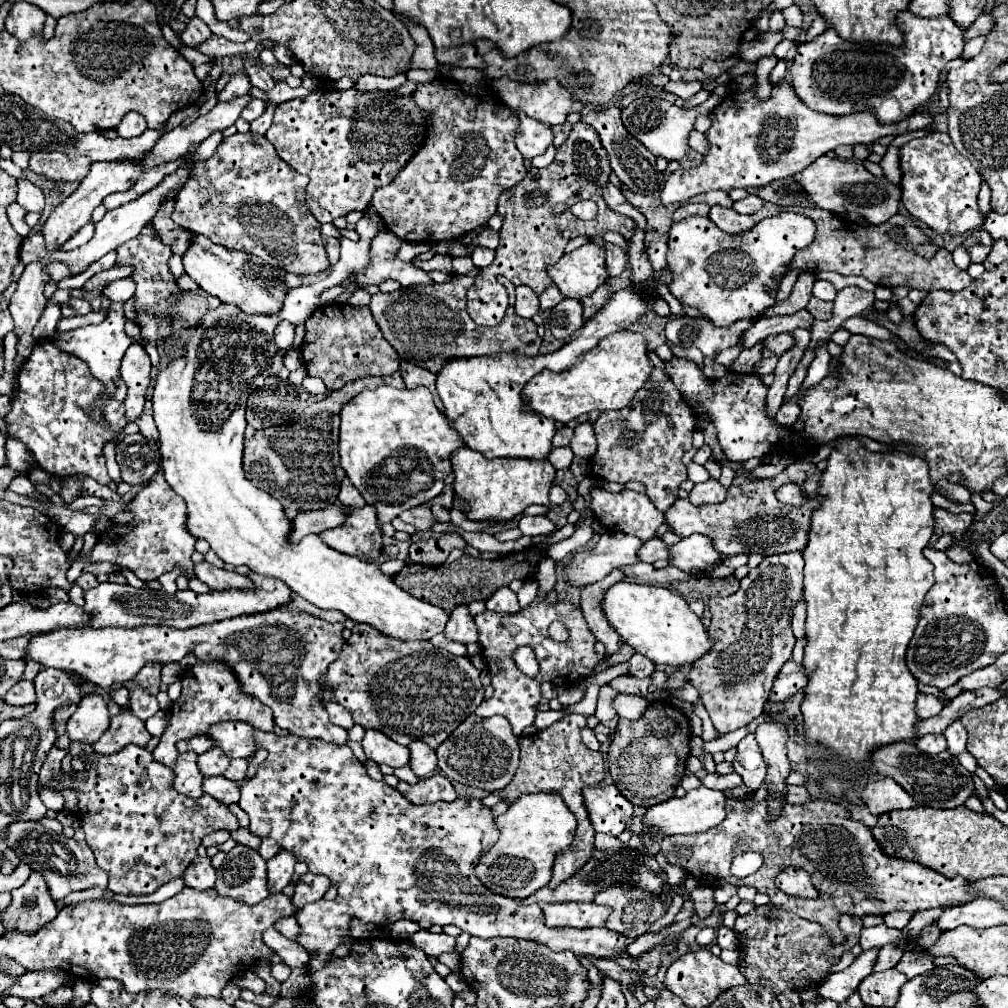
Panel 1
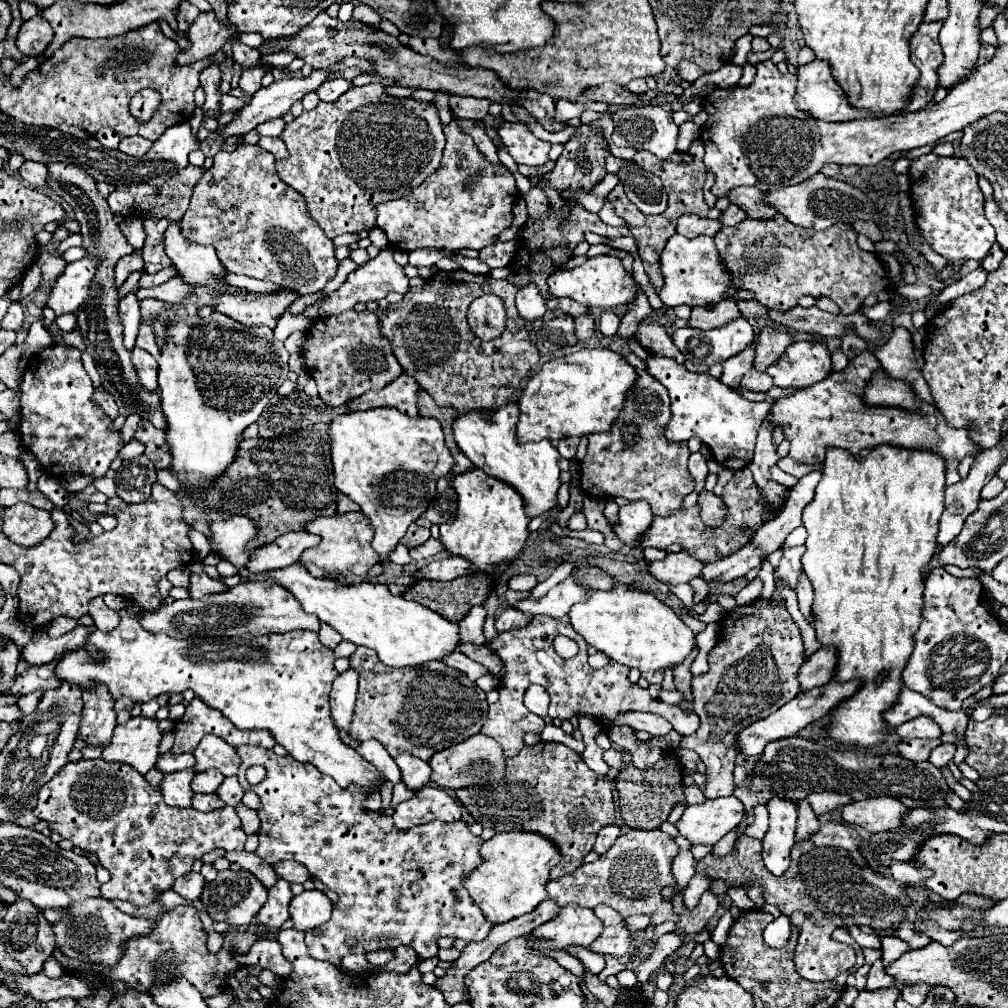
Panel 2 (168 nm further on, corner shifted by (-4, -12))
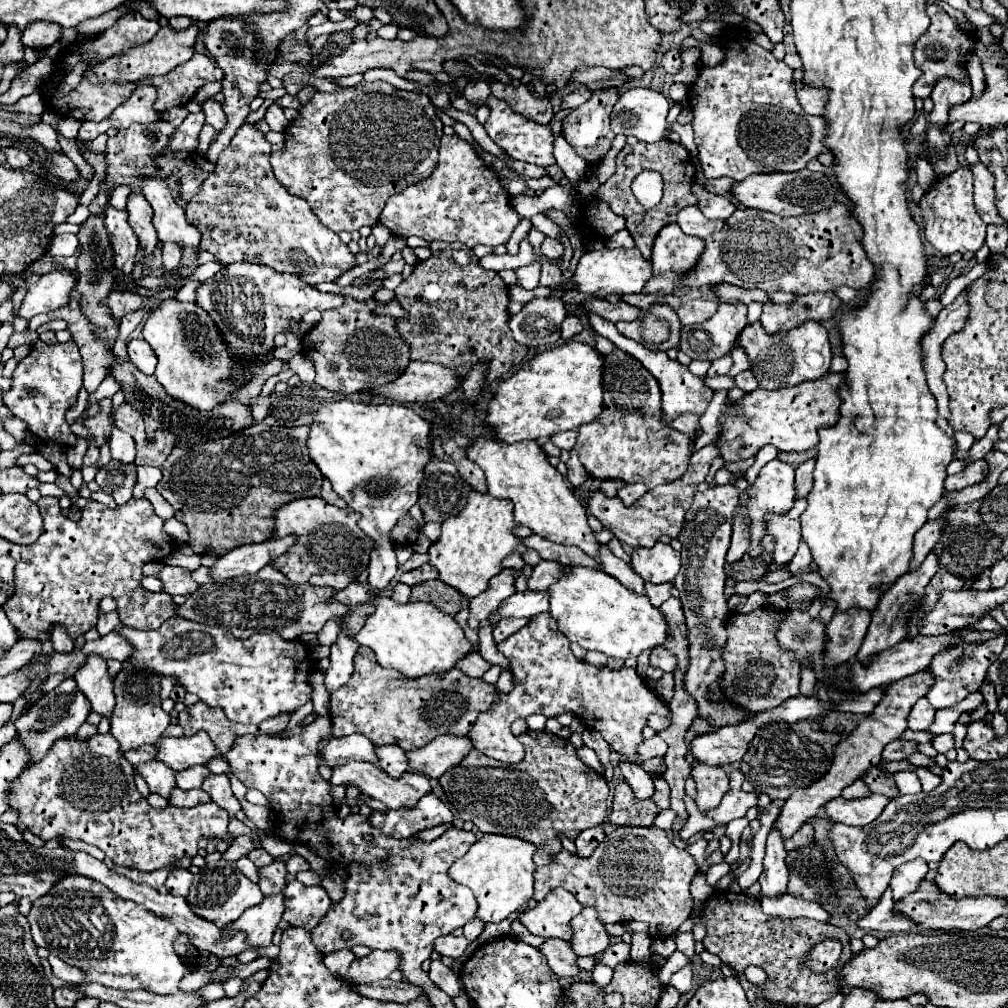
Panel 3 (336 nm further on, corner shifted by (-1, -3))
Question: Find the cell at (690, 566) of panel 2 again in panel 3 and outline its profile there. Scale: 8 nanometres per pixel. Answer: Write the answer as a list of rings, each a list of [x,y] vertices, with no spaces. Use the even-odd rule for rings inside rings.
[[[658,541],[652,549],[638,547],[632,553],[630,567],[650,583],[668,583],[680,571],[680,553]]]

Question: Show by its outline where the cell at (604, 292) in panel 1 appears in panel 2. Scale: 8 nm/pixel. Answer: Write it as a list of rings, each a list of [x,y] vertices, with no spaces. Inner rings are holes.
[[[585,312],[583,316],[577,316],[575,318],[575,330],[577,330],[577,338],[583,342],[583,340],[589,340],[595,332],[595,320],[593,320],[593,314],[591,312]]]

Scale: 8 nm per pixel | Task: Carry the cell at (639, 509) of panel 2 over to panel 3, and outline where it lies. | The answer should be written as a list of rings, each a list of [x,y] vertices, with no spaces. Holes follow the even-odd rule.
[[[634,483],[634,485],[624,485],[622,489],[618,489],[618,497],[624,501],[624,505],[634,505],[648,489],[642,483]]]

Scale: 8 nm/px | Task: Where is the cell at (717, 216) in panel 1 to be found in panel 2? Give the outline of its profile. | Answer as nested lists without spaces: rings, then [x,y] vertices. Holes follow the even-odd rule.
[[[779,214],[771,220],[747,218],[745,222],[733,226],[733,228],[723,226],[715,236],[715,244],[721,254],[721,260],[725,262],[725,268],[733,274],[733,286],[739,290],[741,288],[753,290],[761,304],[765,304],[769,308],[779,308],[781,312],[785,312],[787,308],[795,308],[799,298],[809,294],[813,298],[827,296],[839,304],[843,314],[853,314],[869,294],[885,292],[889,288],[889,282],[893,288],[893,278],[889,278],[887,268],[879,260],[879,256],[875,256],[873,252],[861,250],[857,246],[855,230],[843,222],[839,222],[823,232],[817,232],[813,228],[799,228],[799,226],[791,224],[785,216],[779,216]]]

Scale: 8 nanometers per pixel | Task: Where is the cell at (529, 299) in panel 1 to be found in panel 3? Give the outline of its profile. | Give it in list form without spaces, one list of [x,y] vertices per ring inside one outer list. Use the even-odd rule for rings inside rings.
[[[530,263],[530,265],[524,265],[524,267],[518,267],[514,269],[516,271],[516,277],[518,277],[518,285],[524,287],[524,289],[534,289],[538,287],[538,279],[540,279],[540,263]]]

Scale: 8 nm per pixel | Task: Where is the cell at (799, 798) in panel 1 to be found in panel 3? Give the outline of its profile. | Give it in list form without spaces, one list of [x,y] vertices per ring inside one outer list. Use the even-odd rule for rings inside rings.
[[[804,823],[794,833],[794,837],[784,841],[784,847],[786,847],[786,851],[794,851],[794,849],[800,849],[800,847],[808,847],[808,843],[812,843],[812,841],[814,841],[814,829],[812,829],[810,823]]]

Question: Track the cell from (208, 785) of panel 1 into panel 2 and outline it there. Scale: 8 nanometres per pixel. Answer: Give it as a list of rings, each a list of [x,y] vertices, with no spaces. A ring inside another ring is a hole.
[[[195,794],[193,796],[193,808],[199,808],[199,812],[211,812],[217,808],[223,808],[223,800],[219,800],[217,794]]]

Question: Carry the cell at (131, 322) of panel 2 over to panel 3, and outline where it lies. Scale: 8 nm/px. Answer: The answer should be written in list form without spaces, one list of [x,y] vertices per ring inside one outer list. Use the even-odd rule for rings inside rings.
[[[112,205],[106,207],[104,217],[104,229],[110,235],[110,243],[114,249],[114,265],[124,273],[120,279],[124,283],[132,283],[132,269],[134,269],[134,257],[138,251],[138,239],[132,227],[128,225],[128,215],[124,211],[114,209]]]

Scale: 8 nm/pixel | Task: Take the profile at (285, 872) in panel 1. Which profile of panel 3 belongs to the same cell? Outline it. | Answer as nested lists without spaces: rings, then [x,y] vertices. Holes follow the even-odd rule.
[[[270,895],[260,905],[250,907],[236,919],[236,923],[230,923],[224,931],[224,939],[232,937],[234,931],[246,933],[246,939],[252,947],[268,947],[272,945],[272,935],[282,919],[284,913],[284,895]]]

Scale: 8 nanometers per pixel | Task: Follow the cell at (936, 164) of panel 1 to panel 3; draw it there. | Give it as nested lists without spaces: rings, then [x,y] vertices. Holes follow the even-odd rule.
[[[958,167],[956,173],[948,177],[940,177],[936,185],[922,197],[920,211],[926,223],[926,239],[942,253],[966,253],[968,247],[982,247],[986,237],[986,223],[980,219],[980,215],[974,209],[972,201],[972,173],[968,167]]]

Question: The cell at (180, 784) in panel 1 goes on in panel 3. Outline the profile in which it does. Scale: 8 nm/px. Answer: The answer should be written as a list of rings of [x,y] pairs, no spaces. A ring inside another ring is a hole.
[[[160,761],[140,763],[134,767],[134,771],[148,783],[152,793],[162,795],[164,799],[168,799],[170,791],[176,787],[176,781],[174,781],[176,773],[166,763],[160,763]]]

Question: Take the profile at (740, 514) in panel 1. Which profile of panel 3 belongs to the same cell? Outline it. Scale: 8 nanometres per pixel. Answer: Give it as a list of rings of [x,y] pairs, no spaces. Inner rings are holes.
[[[686,473],[672,483],[648,491],[632,507],[624,507],[620,497],[606,497],[602,491],[594,491],[588,497],[588,513],[600,519],[606,529],[610,529],[622,543],[630,547],[652,547],[660,535],[670,535],[672,539],[676,539],[684,525],[684,513],[688,507],[690,497],[686,493]]]

